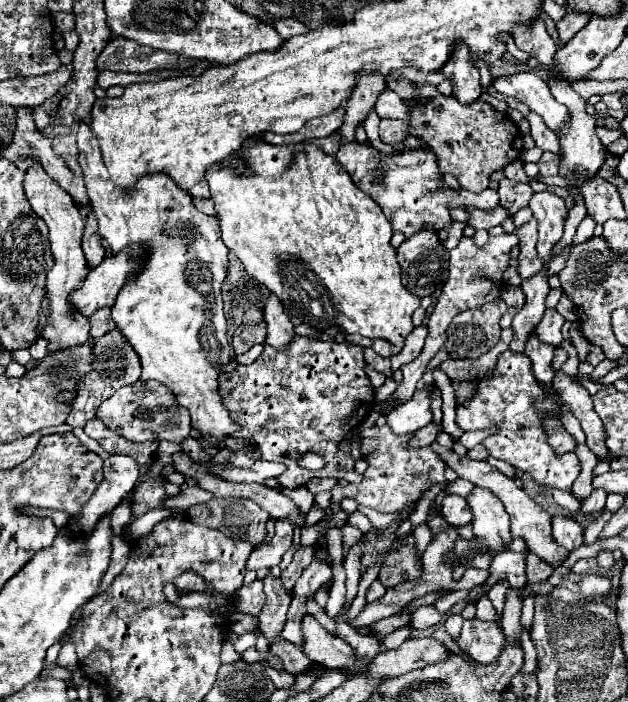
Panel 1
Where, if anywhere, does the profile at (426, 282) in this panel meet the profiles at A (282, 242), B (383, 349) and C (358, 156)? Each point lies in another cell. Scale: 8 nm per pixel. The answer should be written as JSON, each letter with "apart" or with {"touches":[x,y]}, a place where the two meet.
{"A":{"touches":[401,279]},"B":"apart","C":{"touches":[422,228]}}

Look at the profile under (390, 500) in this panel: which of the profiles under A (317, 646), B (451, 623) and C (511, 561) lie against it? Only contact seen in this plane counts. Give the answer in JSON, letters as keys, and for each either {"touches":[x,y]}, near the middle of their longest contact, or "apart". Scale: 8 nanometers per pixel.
{"A":"apart","B":"apart","C":"apart"}

